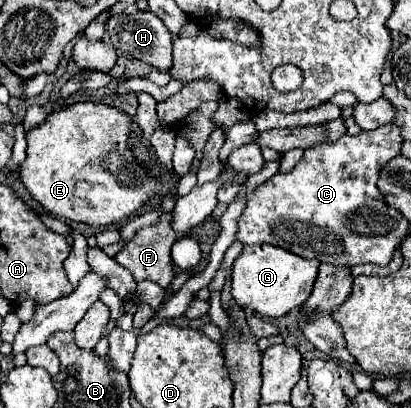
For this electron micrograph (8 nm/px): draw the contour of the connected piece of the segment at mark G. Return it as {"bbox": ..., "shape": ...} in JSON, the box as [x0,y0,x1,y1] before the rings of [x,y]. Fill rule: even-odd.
{"bbox":[232,244,316,318],"shape":[[[272,244],[244,246],[232,268],[232,296],[242,308],[250,308],[264,318],[280,318],[310,296],[316,278],[316,260],[302,260],[302,256],[294,256]]]}

